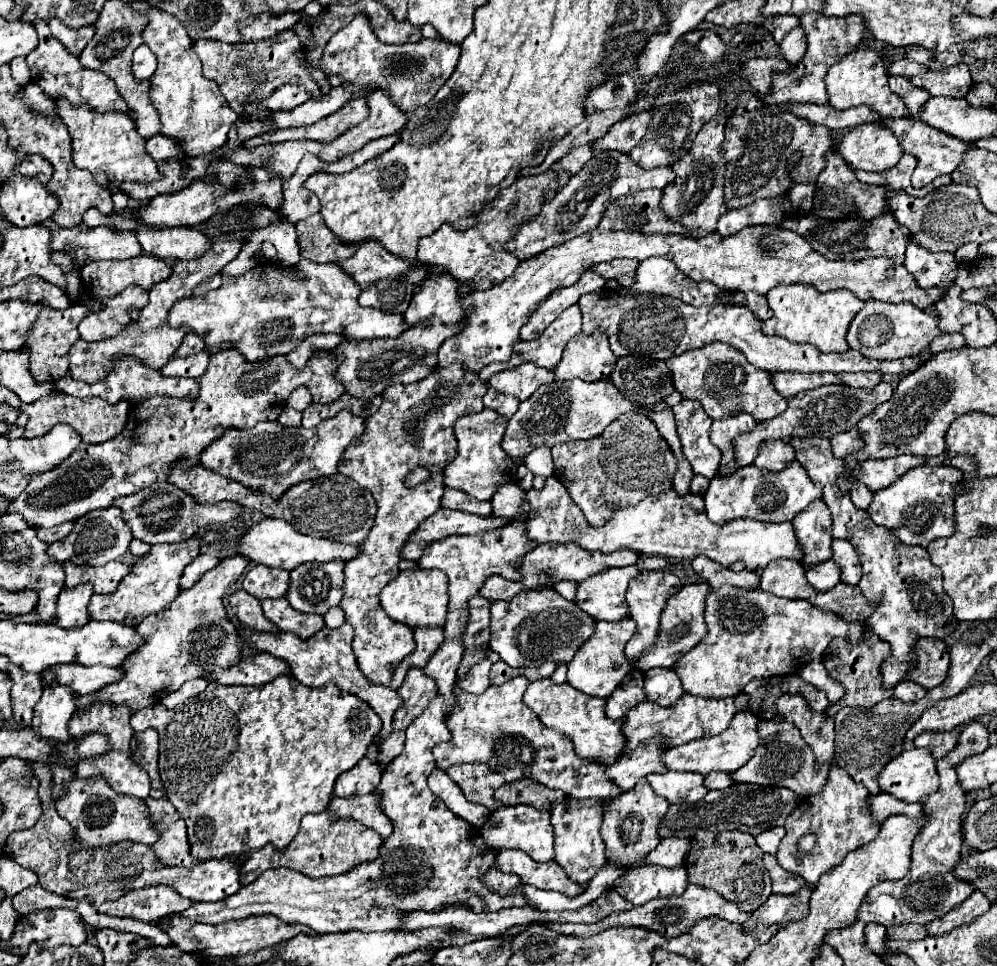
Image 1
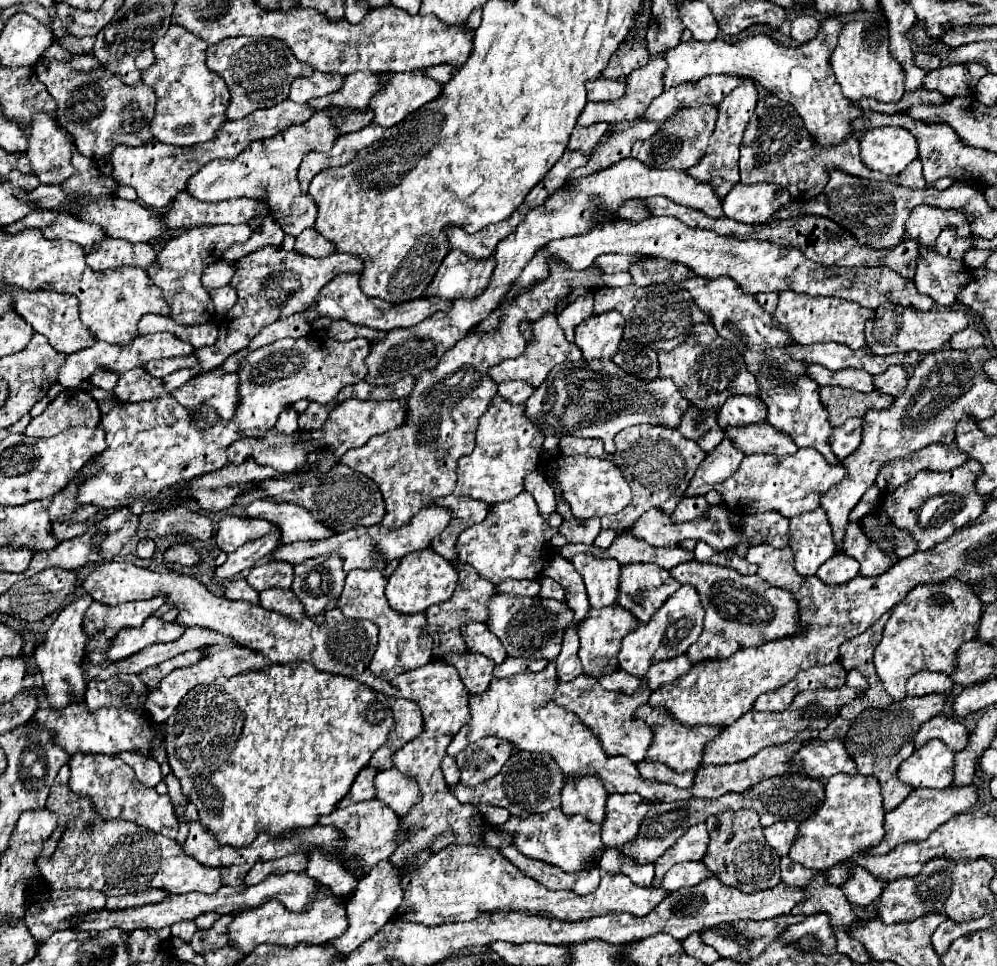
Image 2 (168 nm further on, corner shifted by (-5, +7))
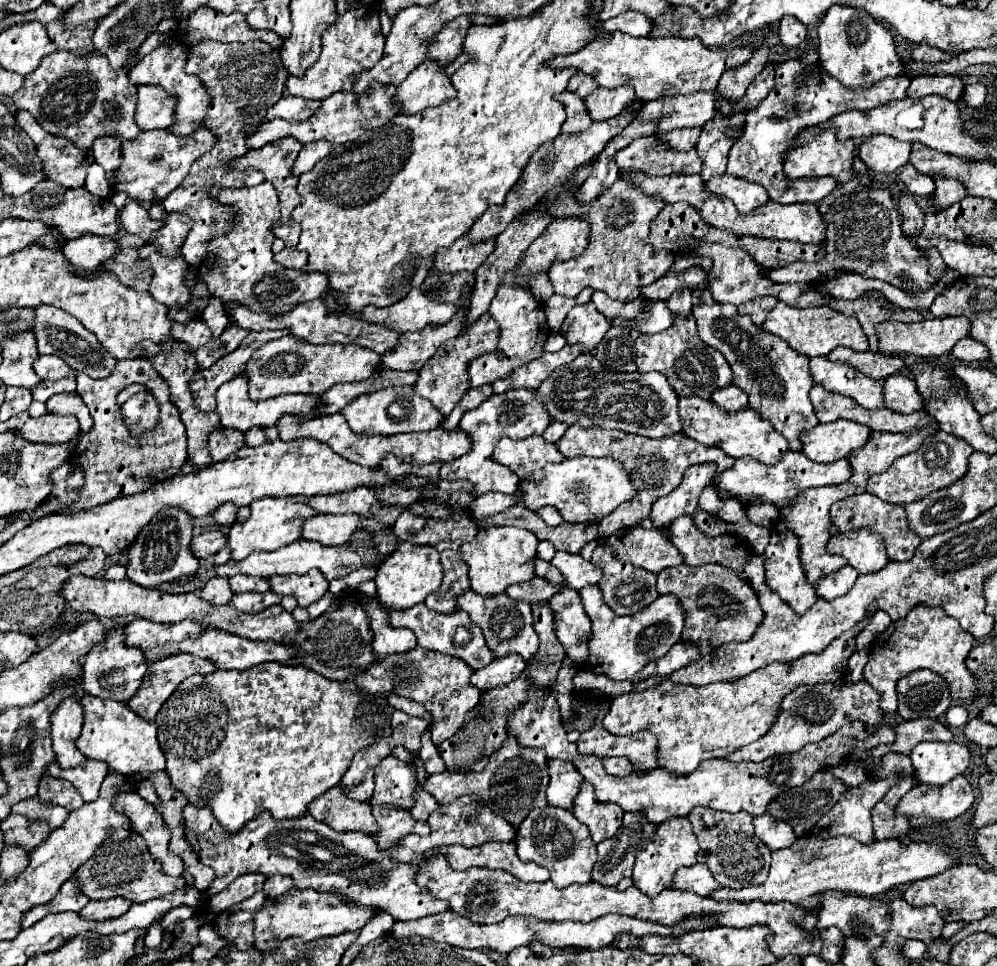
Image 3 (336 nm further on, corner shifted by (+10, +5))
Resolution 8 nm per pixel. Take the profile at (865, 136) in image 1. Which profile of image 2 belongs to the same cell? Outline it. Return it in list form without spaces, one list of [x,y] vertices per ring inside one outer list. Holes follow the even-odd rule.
[[[903,127],[871,129],[861,139],[861,157],[869,169],[897,175],[917,159],[917,139]]]

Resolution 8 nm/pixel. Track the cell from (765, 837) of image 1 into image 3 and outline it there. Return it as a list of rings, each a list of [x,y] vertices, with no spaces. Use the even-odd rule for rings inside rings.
[[[766,813],[760,817],[754,817],[754,829],[756,829],[756,835],[768,845],[770,851],[790,847],[796,841],[796,835],[788,823],[778,821]]]

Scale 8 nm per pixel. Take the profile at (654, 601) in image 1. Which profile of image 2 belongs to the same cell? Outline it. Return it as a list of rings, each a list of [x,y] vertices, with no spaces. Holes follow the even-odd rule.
[[[653,563],[623,565],[617,605],[645,623],[679,587],[669,571]]]

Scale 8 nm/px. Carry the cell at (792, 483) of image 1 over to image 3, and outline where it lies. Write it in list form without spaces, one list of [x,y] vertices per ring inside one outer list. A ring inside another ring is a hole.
[[[786,451],[784,457],[776,465],[764,465],[752,457],[736,459],[732,469],[718,473],[716,487],[720,487],[720,491],[728,491],[732,497],[736,497],[742,503],[742,507],[772,503],[778,509],[784,509],[784,507],[788,507],[788,503],[792,503],[792,499],[796,499],[796,495],[804,493],[806,489],[820,487],[820,485],[844,483],[850,475],[852,475],[852,471],[850,471],[850,465],[846,459],[822,465],[822,463],[810,461],[800,451]]]

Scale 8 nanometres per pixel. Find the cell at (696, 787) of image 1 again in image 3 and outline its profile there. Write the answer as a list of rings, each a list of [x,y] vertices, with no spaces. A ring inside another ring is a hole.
[[[606,757],[604,767],[610,775],[618,775],[618,777],[628,777],[628,775],[638,773],[638,769],[626,757]]]

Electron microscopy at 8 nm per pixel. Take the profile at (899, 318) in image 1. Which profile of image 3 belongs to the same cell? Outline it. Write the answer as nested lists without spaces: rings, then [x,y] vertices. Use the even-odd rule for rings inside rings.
[[[938,317],[938,319],[922,319],[920,323],[900,323],[900,321],[884,321],[876,325],[878,349],[884,355],[906,353],[918,357],[940,357],[950,353],[954,343],[968,335],[970,321],[966,317]]]

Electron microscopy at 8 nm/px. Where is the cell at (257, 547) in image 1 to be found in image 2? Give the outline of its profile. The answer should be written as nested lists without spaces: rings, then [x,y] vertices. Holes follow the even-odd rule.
[[[225,517],[215,533],[215,543],[221,551],[233,553],[247,541],[259,539],[271,531],[271,523],[251,517]]]

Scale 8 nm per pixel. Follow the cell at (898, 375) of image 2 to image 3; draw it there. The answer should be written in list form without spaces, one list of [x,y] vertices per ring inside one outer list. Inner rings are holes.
[[[900,373],[888,375],[884,383],[884,407],[896,413],[914,413],[922,409],[922,397],[916,389],[914,379]]]

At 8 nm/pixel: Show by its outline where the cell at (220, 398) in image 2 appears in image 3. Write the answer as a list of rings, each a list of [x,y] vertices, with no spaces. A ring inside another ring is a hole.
[[[238,375],[236,379],[230,379],[228,383],[220,385],[216,391],[216,415],[220,417],[220,425],[222,427],[234,427],[240,431],[248,431],[250,427],[272,427],[276,425],[276,421],[286,415],[286,413],[312,413],[314,407],[318,405],[320,397],[310,397],[310,395],[280,395],[274,399],[266,399],[266,401],[250,401],[248,397],[248,385],[244,375]]]

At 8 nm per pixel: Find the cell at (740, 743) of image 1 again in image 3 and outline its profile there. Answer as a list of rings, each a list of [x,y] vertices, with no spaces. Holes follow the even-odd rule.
[[[848,677],[838,679],[834,683],[818,683],[816,687],[796,687],[796,691],[788,693],[788,697],[782,699],[778,717],[768,729],[768,733],[756,739],[754,743],[742,749],[736,749],[732,755],[726,755],[726,759],[764,761],[766,757],[772,757],[776,753],[794,753],[794,751],[800,751],[804,745],[818,743],[820,739],[832,735],[836,729],[840,729],[848,721],[880,725],[884,713],[878,707],[878,699],[880,699],[880,693],[874,691],[866,681],[852,683]]]

